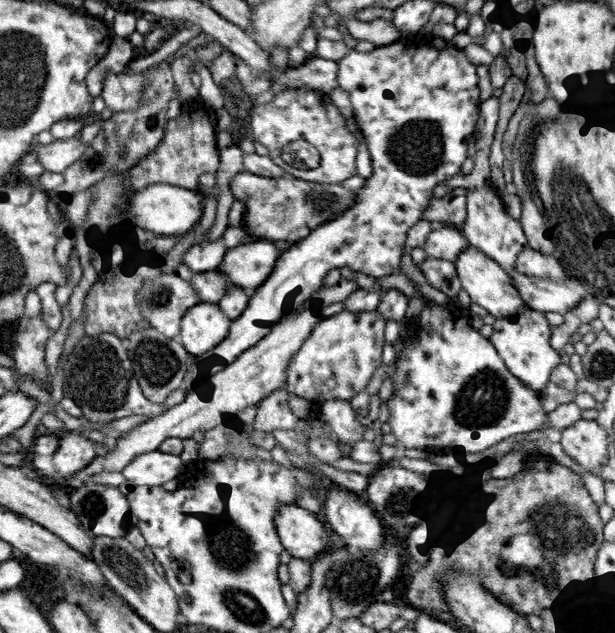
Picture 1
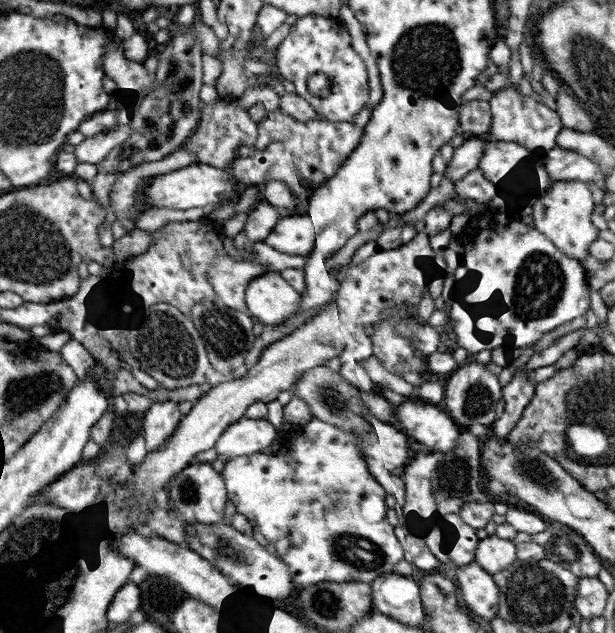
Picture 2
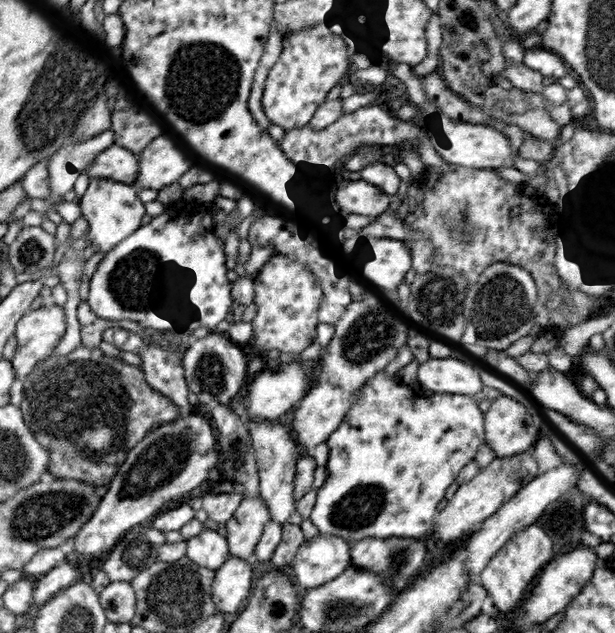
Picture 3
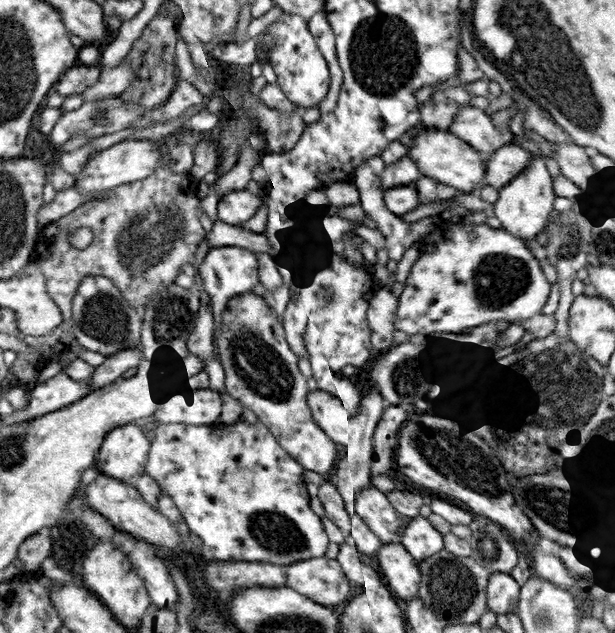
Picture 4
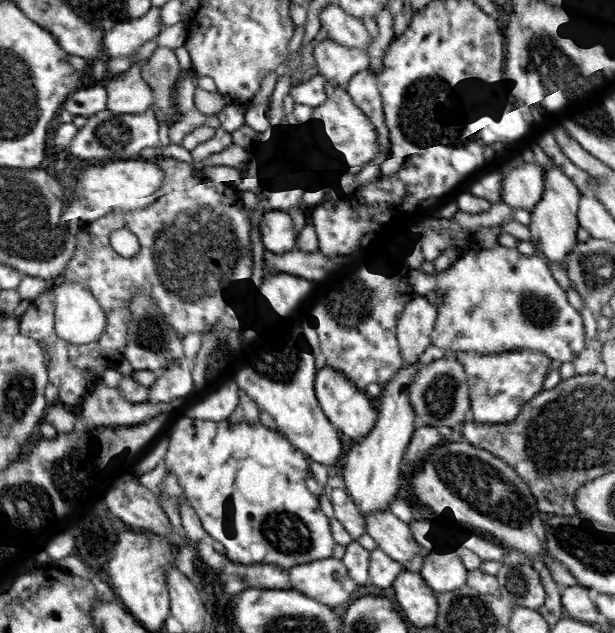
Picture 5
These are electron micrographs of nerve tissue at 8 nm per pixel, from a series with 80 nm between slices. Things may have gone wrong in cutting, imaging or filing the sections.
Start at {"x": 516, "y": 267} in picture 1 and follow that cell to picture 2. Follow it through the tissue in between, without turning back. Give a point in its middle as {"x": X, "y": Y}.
{"x": 589, "y": 145}

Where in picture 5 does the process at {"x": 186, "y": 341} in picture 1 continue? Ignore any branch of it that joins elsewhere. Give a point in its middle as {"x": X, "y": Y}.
{"x": 284, "y": 299}

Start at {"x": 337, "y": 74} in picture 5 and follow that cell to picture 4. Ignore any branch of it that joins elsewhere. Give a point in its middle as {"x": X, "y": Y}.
{"x": 292, "y": 0}

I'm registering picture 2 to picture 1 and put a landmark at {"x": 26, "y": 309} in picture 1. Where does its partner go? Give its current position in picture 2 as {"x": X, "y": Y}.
{"x": 78, "y": 287}

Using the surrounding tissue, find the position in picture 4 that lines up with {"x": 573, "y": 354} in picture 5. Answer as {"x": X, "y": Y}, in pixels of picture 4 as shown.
{"x": 539, "y": 313}

